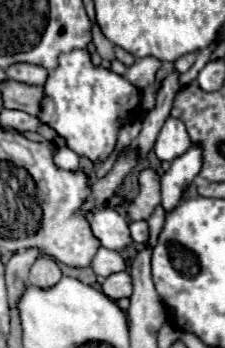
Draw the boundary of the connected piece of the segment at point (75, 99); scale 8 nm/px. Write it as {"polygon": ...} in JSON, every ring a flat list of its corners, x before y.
{"polygon":[[72,50,58,56,58,68,48,72,38,120,56,130,80,158,102,164,114,152,120,128,134,120,136,110,140,100,134,84,108,68,94,66,88,50]]}

